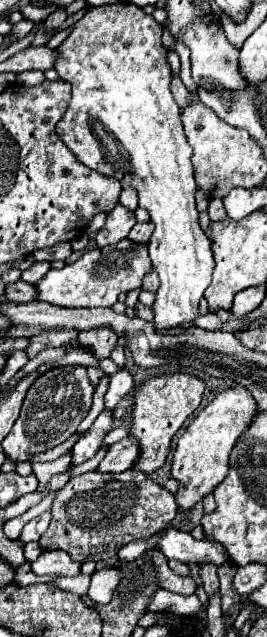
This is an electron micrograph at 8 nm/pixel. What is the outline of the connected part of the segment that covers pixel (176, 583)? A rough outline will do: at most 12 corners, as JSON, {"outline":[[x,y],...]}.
{"outline":[[151,550],[151,560],[159,570],[161,588],[185,594],[195,592],[191,576],[175,574],[159,550]]}

